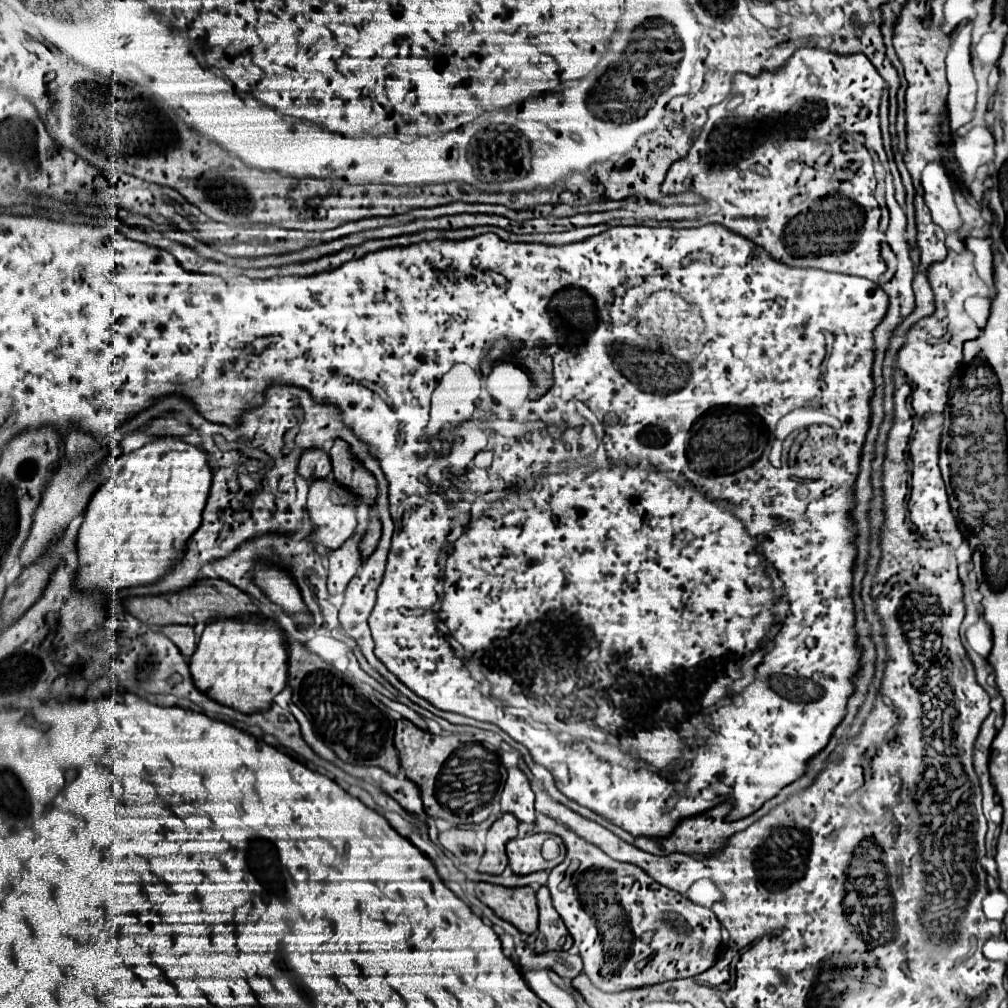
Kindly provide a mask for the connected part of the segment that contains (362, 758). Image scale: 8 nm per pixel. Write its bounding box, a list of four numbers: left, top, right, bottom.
[288,636,400,774]

